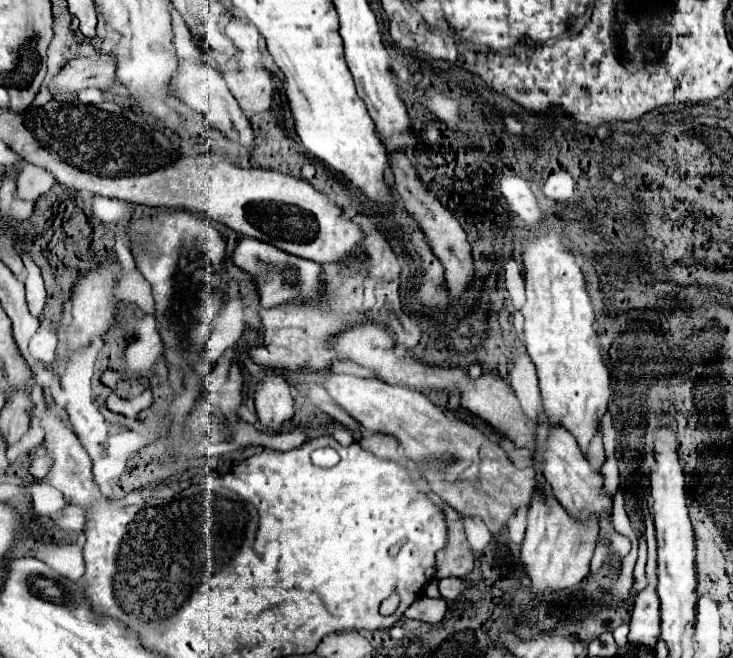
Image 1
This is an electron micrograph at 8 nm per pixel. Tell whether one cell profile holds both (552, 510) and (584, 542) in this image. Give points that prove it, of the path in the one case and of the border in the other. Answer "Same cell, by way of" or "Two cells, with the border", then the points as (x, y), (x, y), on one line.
Same cell, by way of (574, 526)

